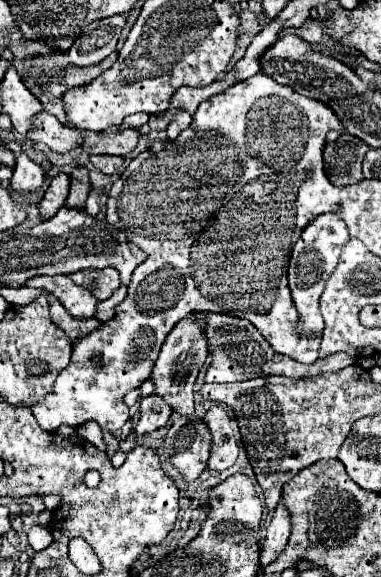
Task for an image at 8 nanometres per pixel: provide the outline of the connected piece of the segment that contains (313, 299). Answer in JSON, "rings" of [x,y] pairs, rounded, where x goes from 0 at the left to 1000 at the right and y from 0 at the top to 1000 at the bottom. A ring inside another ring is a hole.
{"rings":[[[845,371],[824,385],[814,385],[793,409],[769,426],[761,444],[761,461],[756,461],[756,492],[766,506],[772,530],[782,537],[782,555],[777,555],[777,575],[803,586],[829,586],[850,572],[850,558],[835,537],[835,520],[840,510],[861,489],[861,482],[877,475],[887,461],[887,447],[919,416],[908,388],[877,374],[877,371]]]}

